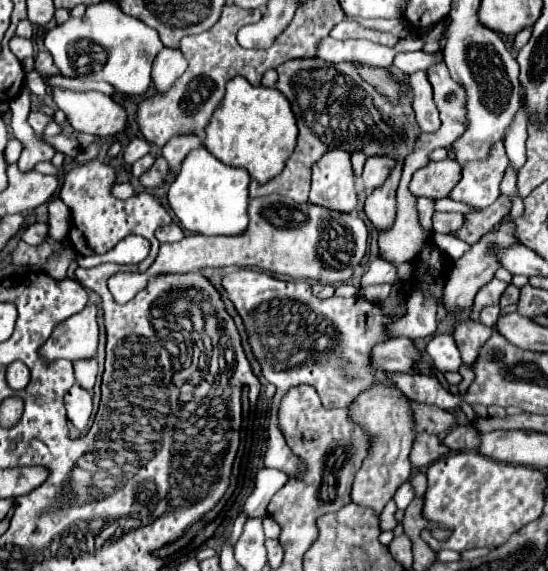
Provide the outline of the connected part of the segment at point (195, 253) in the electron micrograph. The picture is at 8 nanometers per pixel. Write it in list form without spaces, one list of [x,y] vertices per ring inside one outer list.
[[[282,195],[250,199],[250,225],[244,235],[206,237],[188,233],[182,241],[160,245],[156,261],[144,273],[116,273],[108,289],[118,303],[130,301],[148,279],[166,273],[190,273],[204,267],[250,267],[292,279],[314,279],[324,285],[346,283],[368,249],[368,229],[356,213],[334,213],[312,203],[294,203]]]

